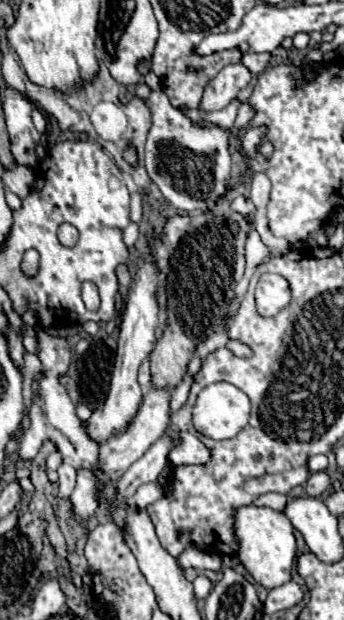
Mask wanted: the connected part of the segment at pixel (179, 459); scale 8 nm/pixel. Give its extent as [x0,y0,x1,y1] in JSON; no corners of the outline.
[169,433,211,465]

